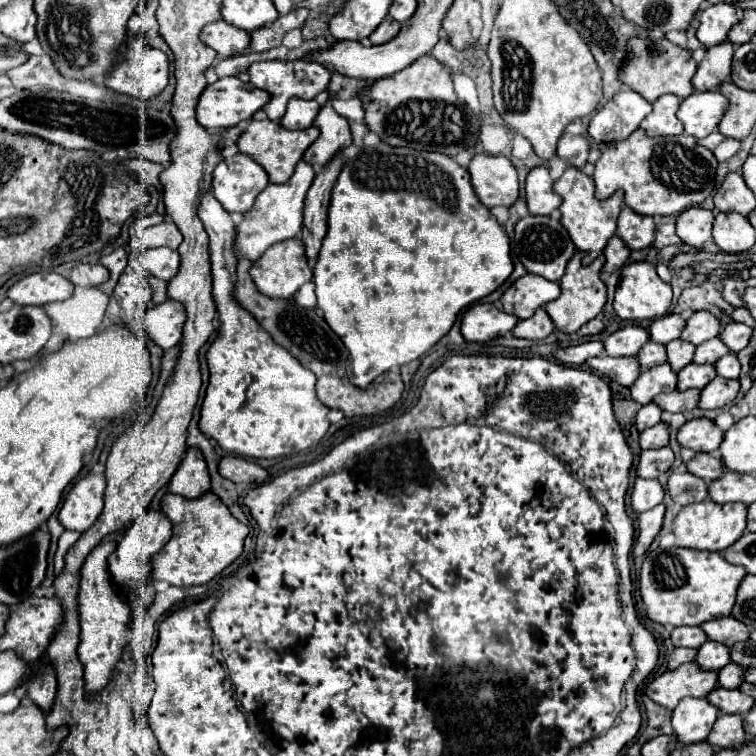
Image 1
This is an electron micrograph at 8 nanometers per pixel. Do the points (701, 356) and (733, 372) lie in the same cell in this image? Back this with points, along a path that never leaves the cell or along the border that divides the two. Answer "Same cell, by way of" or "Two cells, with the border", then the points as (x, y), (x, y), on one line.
Two cells, with the border (714, 365), (717, 363), (717, 360), (721, 359), (721, 356), (726, 356), (732, 353)

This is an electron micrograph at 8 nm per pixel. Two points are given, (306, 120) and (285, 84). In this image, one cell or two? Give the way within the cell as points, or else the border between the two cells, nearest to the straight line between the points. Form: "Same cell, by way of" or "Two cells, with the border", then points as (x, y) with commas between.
Two cells, with the border (279, 122), (280, 119), (285, 115), (286, 107), (289, 103), (289, 100), (292, 100), (294, 97), (299, 97), (303, 100), (316, 99)

